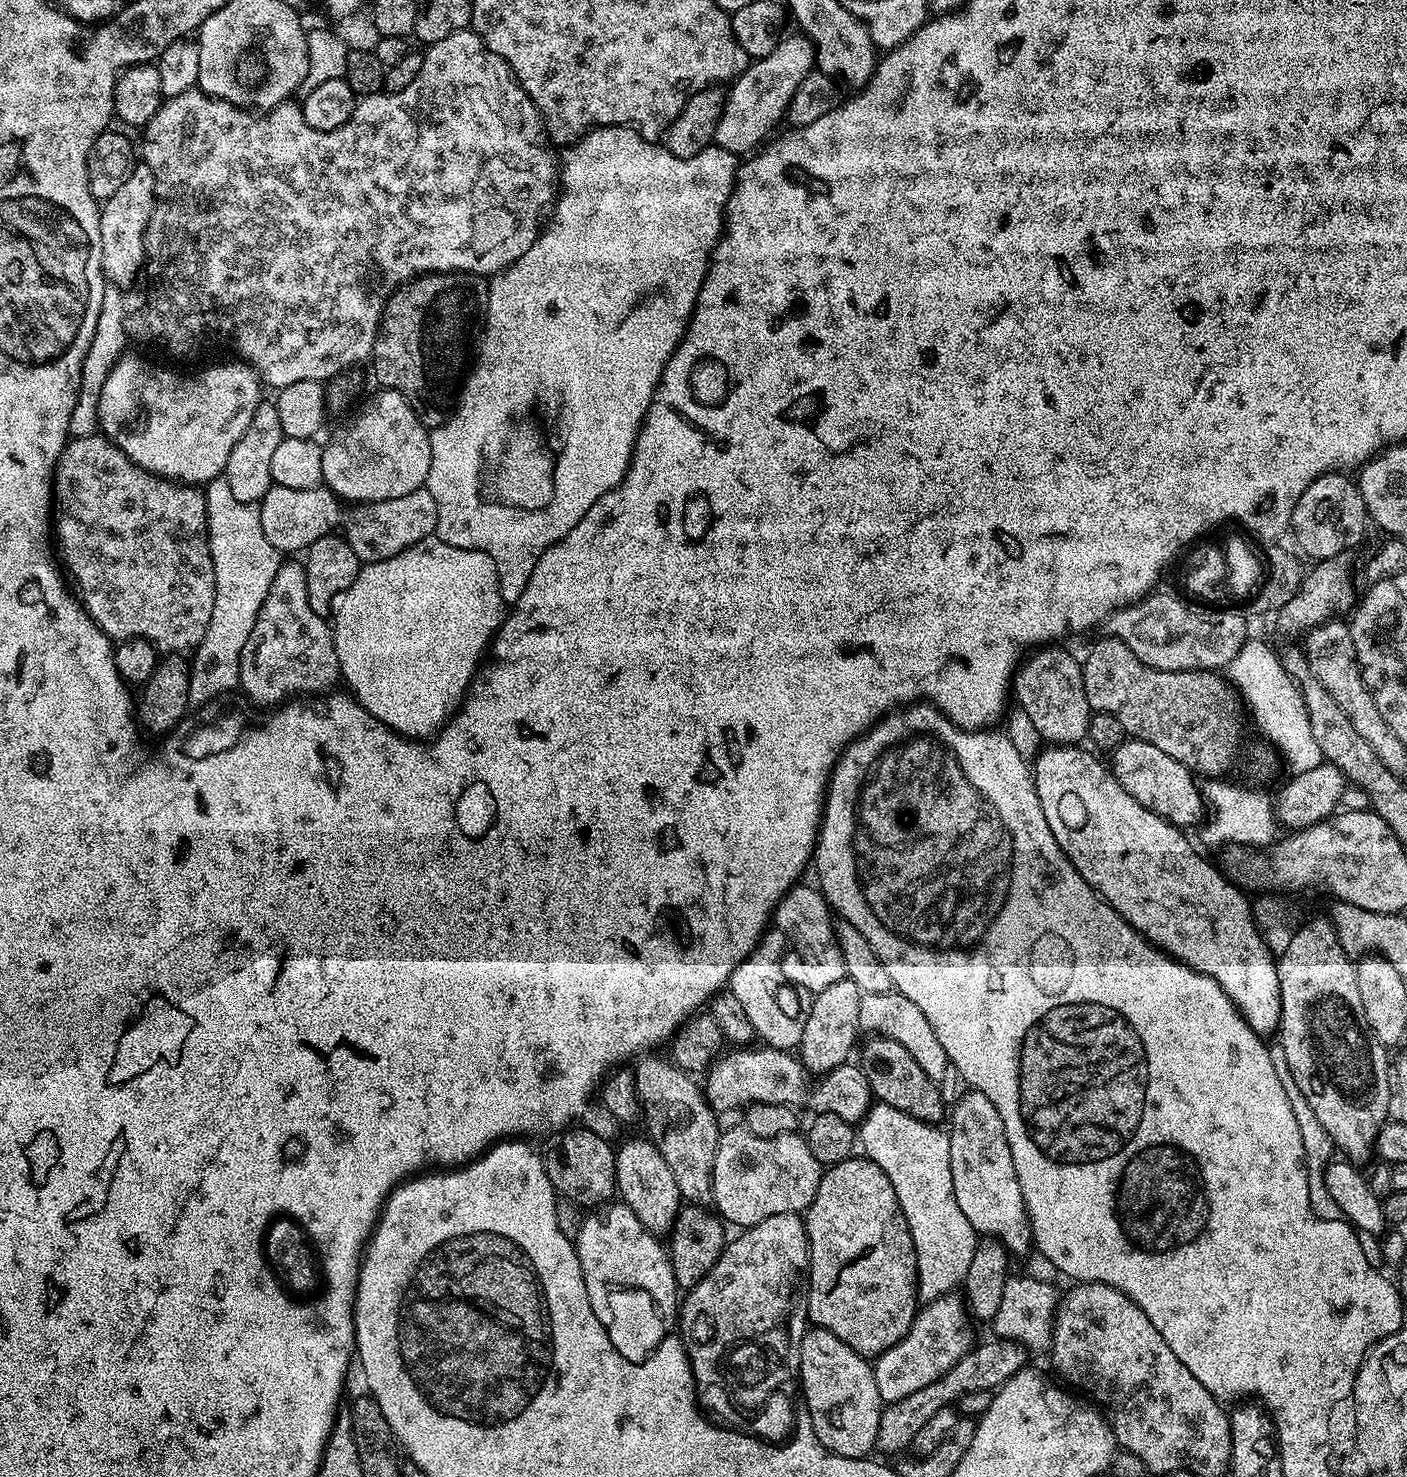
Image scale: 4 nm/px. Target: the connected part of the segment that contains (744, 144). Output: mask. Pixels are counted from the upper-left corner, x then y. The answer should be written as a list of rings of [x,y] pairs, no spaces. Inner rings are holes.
[[[802,34],[795,35],[784,40],[779,39],[770,54],[751,61],[747,70],[731,83],[725,95],[723,112],[715,126],[713,143],[717,147],[730,150],[737,156],[747,155],[757,149],[768,138],[766,136],[773,130],[778,120],[787,115],[789,102],[798,88],[798,83],[811,75],[815,67],[815,49],[811,40]]]

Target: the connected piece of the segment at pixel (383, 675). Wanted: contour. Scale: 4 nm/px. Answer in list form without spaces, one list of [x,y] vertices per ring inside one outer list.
[[[432,534],[392,558],[365,564],[348,589],[334,598],[330,613],[343,683],[348,683],[347,691],[371,716],[397,736],[427,741],[461,707],[500,630],[500,611],[505,608],[492,559],[481,552],[450,546]]]

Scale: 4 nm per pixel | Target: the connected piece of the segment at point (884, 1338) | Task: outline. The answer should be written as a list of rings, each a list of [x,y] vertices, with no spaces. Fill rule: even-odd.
[[[853,1158],[831,1165],[823,1173],[818,1192],[806,1211],[806,1227],[809,1321],[815,1327],[830,1330],[830,1334],[842,1338],[842,1342],[846,1342],[846,1346],[853,1348],[859,1356],[875,1358],[890,1350],[890,1346],[897,1344],[912,1329],[918,1313],[914,1242],[902,1206],[898,1206],[898,1194],[894,1194],[894,1186],[890,1186],[890,1178],[886,1178],[878,1165],[867,1158]]]

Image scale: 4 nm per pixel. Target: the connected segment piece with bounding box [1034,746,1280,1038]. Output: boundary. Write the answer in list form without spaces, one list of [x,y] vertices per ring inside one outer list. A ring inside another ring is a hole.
[[[1048,746],[1045,749],[1045,752],[1037,758],[1036,764],[1034,760],[1038,802],[1042,802],[1042,814],[1046,814],[1046,828],[1050,830],[1050,834],[1054,834],[1058,846],[1062,846],[1066,858],[1070,858],[1070,862],[1078,870],[1078,874],[1082,874],[1082,878],[1086,878],[1086,882],[1100,895],[1101,900],[1110,905],[1120,915],[1120,919],[1126,921],[1135,932],[1140,933],[1148,943],[1160,949],[1161,952],[1168,953],[1172,959],[1180,961],[1181,964],[1190,966],[1195,972],[1201,972],[1214,978],[1218,982],[1218,986],[1222,986],[1224,993],[1232,999],[1234,1006],[1244,1016],[1245,1022],[1261,1038],[1268,1038],[1271,1032],[1273,1035],[1280,1026],[1280,983],[1276,969],[1278,962],[1273,952],[1268,948],[1268,944],[1265,943],[1263,931],[1254,919],[1253,905],[1250,900],[1248,904],[1247,898],[1240,893],[1243,891],[1233,881],[1229,880],[1217,865],[1216,869],[1206,857],[1200,856],[1199,850],[1184,837],[1187,835],[1175,824],[1169,824],[1158,814],[1146,810],[1146,806],[1134,802],[1134,798],[1130,798],[1130,794],[1126,794],[1126,790],[1122,790],[1122,786],[1114,778],[1111,767],[1105,761],[1103,764],[1098,757],[1091,756],[1084,749],[1084,746]]]

